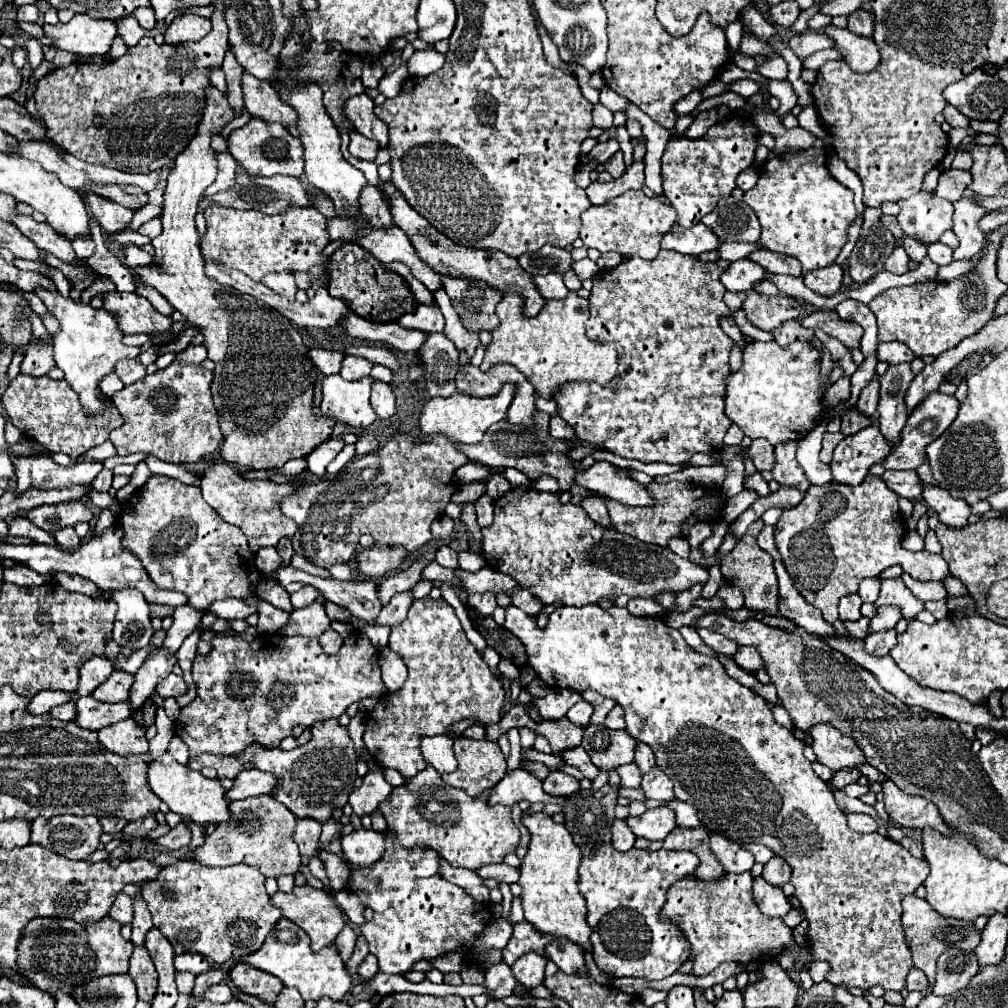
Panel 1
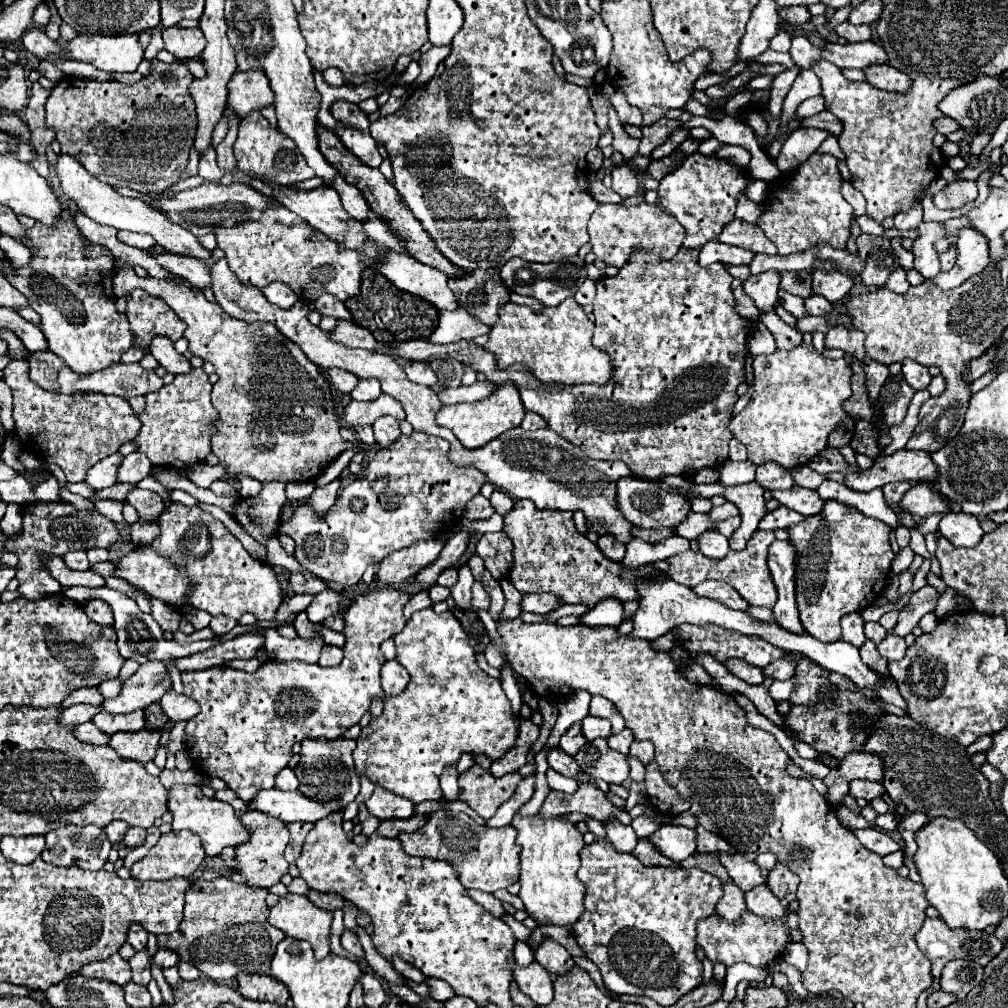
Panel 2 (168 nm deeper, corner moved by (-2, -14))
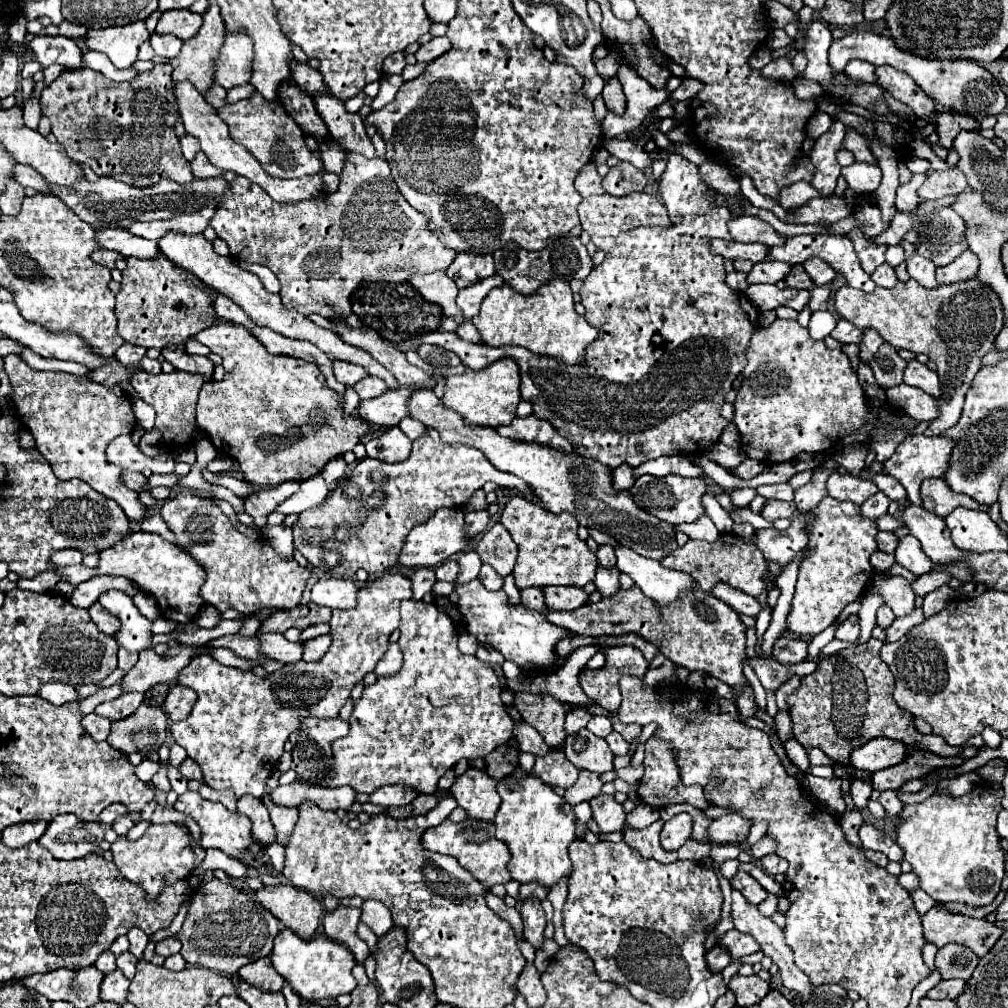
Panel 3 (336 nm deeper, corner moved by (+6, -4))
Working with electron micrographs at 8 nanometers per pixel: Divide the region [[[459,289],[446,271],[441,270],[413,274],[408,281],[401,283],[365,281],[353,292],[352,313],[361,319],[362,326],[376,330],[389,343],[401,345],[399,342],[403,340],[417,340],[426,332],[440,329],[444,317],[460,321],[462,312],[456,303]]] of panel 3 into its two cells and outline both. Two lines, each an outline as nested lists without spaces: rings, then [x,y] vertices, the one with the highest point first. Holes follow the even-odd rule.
[[[446,271],[413,274],[408,278],[408,284],[411,284],[425,301],[441,306],[444,317],[452,317],[457,321],[462,319],[461,309],[456,303],[460,288],[451,281]]]
[[[365,281],[356,292],[353,292],[351,303],[352,313],[361,319],[362,326],[376,330],[381,338],[397,345],[401,345],[399,342],[403,340],[409,338],[417,340],[426,332],[440,329],[444,319],[441,306],[425,301],[408,281],[401,283]]]

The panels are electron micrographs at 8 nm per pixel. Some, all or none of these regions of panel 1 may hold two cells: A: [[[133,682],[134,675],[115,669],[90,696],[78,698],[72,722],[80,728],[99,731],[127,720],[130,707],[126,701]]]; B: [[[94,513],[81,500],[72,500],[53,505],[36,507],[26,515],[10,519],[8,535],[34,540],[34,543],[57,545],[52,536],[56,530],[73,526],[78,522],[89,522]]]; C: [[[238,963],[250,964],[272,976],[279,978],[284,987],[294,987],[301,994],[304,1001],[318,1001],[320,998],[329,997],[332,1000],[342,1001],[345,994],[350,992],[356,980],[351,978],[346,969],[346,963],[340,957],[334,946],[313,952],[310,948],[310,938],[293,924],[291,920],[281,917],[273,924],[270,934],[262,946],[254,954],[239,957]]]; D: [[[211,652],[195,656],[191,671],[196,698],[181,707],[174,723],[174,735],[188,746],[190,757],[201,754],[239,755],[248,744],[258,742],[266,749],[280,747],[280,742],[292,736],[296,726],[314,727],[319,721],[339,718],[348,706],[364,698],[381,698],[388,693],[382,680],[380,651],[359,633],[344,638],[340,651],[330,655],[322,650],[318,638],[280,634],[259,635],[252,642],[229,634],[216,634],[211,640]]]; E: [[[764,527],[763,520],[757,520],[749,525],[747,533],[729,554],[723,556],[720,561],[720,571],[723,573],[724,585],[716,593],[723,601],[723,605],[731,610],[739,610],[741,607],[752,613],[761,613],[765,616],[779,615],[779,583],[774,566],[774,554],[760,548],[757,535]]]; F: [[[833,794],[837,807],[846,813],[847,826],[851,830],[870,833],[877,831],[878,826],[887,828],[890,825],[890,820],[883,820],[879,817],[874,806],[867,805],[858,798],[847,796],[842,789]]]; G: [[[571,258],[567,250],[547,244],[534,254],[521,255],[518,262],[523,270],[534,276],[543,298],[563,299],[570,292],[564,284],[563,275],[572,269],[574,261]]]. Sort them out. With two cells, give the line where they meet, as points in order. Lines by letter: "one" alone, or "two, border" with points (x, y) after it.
A: two, border (90, 696), (103, 702), (125, 701)
B: two, border (26, 515), (32, 523), (51, 535)
C: one
D: one
E: two, border (725, 583), (735, 585), (740, 589), (744, 606)
F: two, border (846, 814), (849, 812), (867, 813), (878, 825)
G: two, border (563, 274), (558, 271), (550, 271), (546, 274), (537, 274), (534, 277)

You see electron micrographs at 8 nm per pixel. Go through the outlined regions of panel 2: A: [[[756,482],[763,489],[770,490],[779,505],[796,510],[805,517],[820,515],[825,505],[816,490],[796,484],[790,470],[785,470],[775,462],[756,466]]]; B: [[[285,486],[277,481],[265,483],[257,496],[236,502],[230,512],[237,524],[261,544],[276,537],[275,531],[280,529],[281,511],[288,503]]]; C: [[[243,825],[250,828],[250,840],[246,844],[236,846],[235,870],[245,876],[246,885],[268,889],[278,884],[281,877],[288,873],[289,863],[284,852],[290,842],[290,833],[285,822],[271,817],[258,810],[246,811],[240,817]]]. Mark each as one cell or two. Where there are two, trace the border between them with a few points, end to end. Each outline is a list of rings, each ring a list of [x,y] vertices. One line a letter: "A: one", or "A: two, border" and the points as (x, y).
A: two, border (797, 485), (789, 489), (770, 490)
B: one
C: one

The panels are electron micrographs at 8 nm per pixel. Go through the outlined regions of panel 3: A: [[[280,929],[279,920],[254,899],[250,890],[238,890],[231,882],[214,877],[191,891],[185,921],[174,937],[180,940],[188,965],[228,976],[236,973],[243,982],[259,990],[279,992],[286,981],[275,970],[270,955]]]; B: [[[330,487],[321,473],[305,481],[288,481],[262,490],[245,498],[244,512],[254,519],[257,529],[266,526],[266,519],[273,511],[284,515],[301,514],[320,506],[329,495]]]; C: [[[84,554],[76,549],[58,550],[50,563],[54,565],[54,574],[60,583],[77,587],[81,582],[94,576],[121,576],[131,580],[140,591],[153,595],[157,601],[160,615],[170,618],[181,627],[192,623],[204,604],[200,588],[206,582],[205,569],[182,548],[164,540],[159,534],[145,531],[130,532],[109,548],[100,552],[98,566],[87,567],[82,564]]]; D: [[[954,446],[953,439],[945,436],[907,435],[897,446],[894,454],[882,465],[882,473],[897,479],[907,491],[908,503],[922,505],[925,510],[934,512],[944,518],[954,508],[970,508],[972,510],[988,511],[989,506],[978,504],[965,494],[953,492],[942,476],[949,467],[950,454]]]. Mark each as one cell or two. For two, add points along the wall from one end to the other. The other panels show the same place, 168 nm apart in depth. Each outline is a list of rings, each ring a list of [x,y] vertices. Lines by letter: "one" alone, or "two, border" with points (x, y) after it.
A: two, border (269, 957), (266, 956), (249, 961), (235, 972)
B: two, border (300, 481), (299, 487), (283, 499), (274, 508), (275, 510)
C: two, border (81, 563), (67, 565), (54, 567)
D: two, border (941, 477), (929, 477), (920, 484), (919, 496), (922, 504)

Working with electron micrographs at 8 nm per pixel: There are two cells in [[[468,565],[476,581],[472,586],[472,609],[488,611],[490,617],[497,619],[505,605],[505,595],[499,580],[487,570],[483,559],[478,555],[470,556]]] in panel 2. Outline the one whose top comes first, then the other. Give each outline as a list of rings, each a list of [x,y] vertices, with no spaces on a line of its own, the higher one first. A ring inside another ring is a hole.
[[[478,555],[470,556],[468,565],[472,569],[475,581],[481,583],[490,598],[490,608],[488,611],[490,617],[497,619],[497,617],[501,616],[505,605],[505,595],[499,580],[495,579],[491,572],[487,570],[483,559]]]
[[[476,581],[472,586],[472,609],[489,611],[490,608],[490,598],[483,589],[480,582]]]

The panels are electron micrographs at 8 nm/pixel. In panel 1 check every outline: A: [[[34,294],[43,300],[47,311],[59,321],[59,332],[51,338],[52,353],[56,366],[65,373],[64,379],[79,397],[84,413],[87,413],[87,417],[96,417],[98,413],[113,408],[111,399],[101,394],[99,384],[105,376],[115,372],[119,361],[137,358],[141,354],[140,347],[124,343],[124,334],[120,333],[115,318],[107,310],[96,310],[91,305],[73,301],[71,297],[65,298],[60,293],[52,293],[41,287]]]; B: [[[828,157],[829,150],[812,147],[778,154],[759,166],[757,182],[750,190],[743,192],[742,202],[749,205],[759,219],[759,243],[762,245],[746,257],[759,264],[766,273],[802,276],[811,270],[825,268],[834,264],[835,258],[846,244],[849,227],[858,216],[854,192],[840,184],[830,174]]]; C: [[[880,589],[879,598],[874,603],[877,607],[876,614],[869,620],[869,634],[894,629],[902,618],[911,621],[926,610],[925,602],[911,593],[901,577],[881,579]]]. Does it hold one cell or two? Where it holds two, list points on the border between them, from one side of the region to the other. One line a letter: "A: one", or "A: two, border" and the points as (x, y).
A: one
B: two, border (762, 247), (764, 246), (792, 256), (799, 263), (799, 269), (802, 274)
C: two, border (877, 607), (883, 604), (893, 605), (902, 617)

